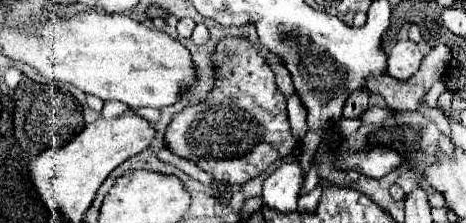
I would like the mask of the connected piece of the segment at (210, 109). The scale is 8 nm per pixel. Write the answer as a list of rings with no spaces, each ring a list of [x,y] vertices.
[[[227,36],[219,42],[215,52],[215,66],[217,66],[217,88],[211,96],[197,108],[187,108],[167,128],[167,146],[173,154],[193,160],[205,172],[211,172],[215,180],[227,184],[243,184],[249,178],[263,172],[271,162],[283,158],[293,152],[295,138],[289,132],[287,108],[283,94],[275,88],[275,74],[265,64],[263,56],[245,40],[237,36]]]

